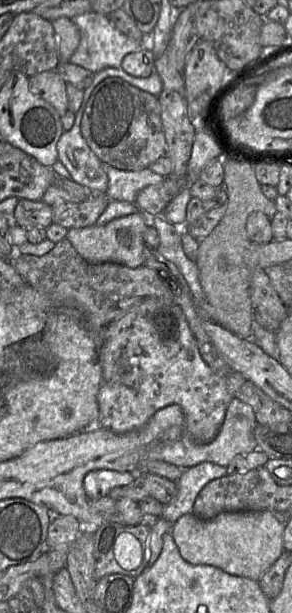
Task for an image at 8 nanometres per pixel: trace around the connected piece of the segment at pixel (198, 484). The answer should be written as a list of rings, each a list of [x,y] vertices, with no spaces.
[[[211,462],[184,469],[176,482],[176,495],[163,507],[161,517],[174,523],[181,516],[191,513],[199,492],[211,481],[226,475],[227,467]]]

